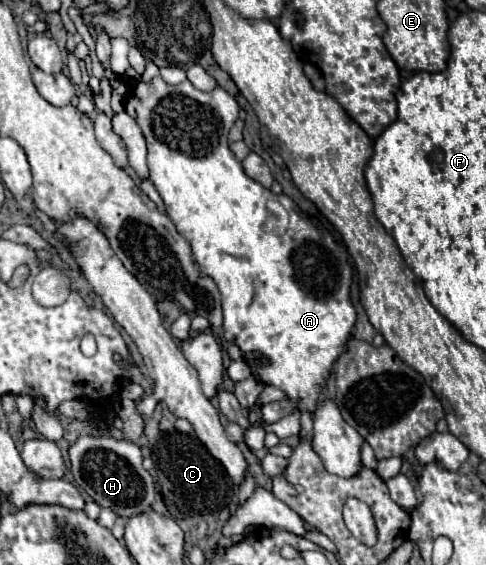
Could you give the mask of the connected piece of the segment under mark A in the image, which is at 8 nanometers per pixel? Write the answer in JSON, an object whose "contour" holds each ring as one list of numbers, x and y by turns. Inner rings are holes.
{"contour":[[158,75,152,81,136,81,130,93,126,111,136,117,146,137,150,181,160,193,178,233,192,245,198,267,216,281,222,295,224,339,236,343,242,351,262,353,270,365,256,365,258,379,282,389,288,397,300,397,298,407,314,411,330,367,344,351,344,343,356,321,356,311,350,303,352,267,346,263,344,245,330,233,320,233,312,223,302,219,290,197,274,195,244,173,242,163,228,145,228,131,238,121,240,107,222,87,200,91,190,81,168,85],[270,199,282,203,290,213,290,225,284,235,276,230,276,223,264,223]]}

